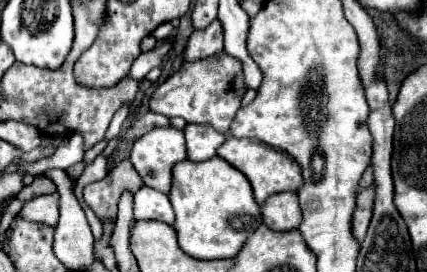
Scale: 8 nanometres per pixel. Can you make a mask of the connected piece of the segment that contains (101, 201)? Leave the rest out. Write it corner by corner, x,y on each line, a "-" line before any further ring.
123,159
121,163
117,163
117,169
113,169
105,179
85,185
83,201
101,221
115,221
119,197
125,191
135,193
141,187
143,179
137,175
133,163
129,159

